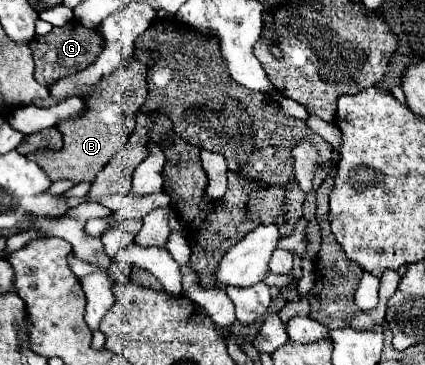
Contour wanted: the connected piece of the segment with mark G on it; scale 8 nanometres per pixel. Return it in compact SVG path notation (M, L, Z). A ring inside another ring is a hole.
M70 21L64 27L54 27L48 35L44 37L34 37L30 41L30 47L34 51L34 79L46 87L54 85L58 79L74 75L78 71L84 71L90 63L94 63L94 59L102 53L100 47L100 35L94 29L84 27L78 21Z

